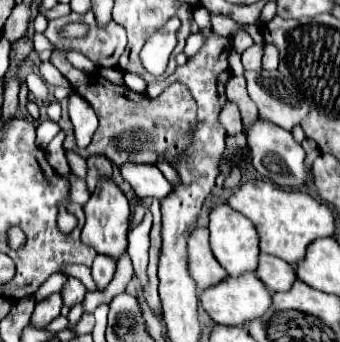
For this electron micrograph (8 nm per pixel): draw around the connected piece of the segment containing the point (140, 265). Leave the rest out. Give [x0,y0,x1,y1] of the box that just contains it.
[128,212,152,288]

